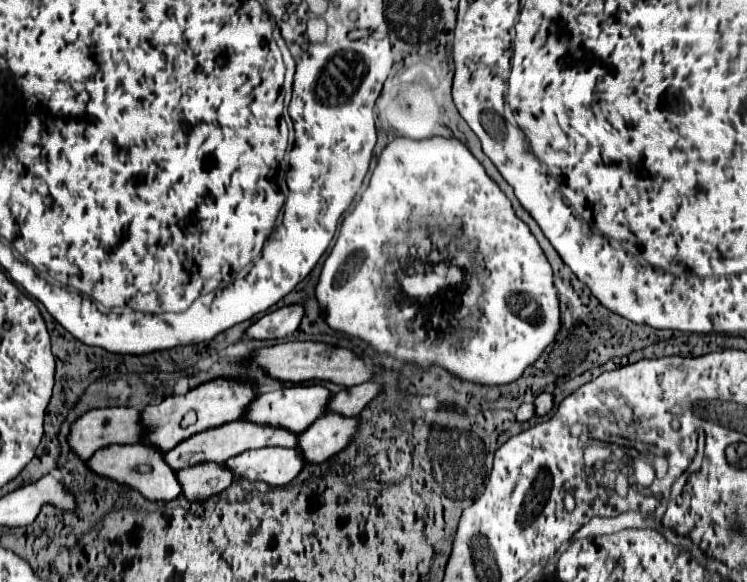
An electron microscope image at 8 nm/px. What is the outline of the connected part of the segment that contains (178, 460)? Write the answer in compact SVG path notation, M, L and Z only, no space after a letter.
M236 420L224 426L216 426L216 430L204 430L200 434L194 434L192 438L186 438L166 454L168 454L168 466L172 466L172 470L182 470L188 466L196 466L200 462L226 462L228 458L242 454L244 450L258 450L260 446L284 446L284 448L296 446L296 434L274 426L258 426L252 422Z

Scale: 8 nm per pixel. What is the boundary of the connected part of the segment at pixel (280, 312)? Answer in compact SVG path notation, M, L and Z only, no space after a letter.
M300 304L278 308L274 312L262 316L258 322L254 322L246 330L246 336L250 336L252 340L284 338L298 328L298 324L302 320L302 314L304 314L304 308Z

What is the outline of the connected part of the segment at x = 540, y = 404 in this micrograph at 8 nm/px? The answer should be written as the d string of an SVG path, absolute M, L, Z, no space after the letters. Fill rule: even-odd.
M542 392L540 396L536 396L536 398L534 398L534 408L536 408L536 416L548 414L550 408L552 408L552 394Z

